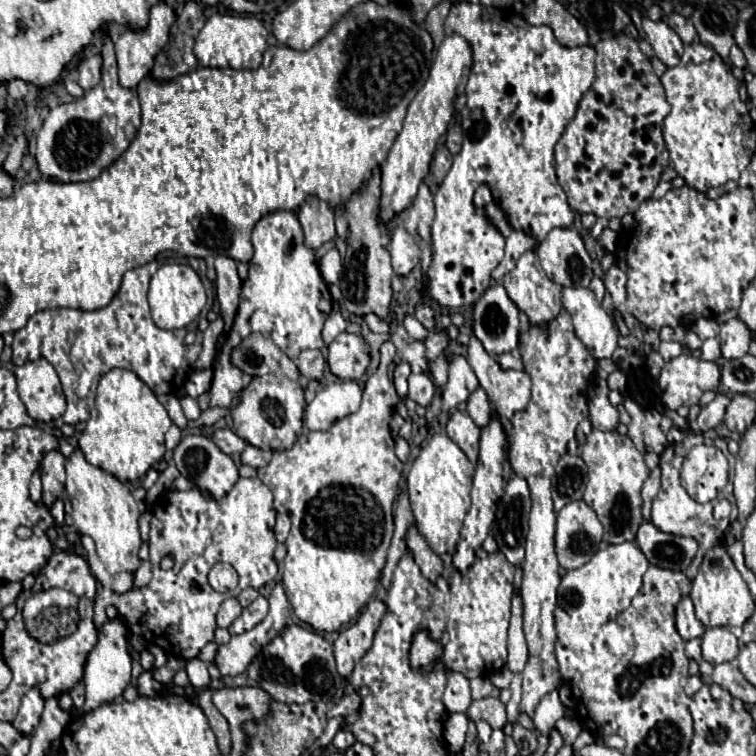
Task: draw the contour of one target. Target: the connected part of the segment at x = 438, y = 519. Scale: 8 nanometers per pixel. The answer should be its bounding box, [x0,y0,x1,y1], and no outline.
[407,433,473,555]

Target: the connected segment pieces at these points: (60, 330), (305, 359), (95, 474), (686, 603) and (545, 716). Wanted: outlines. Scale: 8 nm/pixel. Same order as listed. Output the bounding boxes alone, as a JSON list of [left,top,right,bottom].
[[12,262,201,425],[297,349,325,381],[65,449,141,575],[677,597,705,641],[533,689,567,733]]

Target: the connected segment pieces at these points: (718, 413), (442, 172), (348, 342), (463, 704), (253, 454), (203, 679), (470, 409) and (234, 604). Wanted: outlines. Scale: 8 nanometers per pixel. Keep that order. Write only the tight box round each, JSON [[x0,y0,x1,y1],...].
[[697,393,729,431],[430,145,453,185],[327,333,371,379],[443,671,473,713],[241,445,271,469],[187,659,211,689],[465,387,493,429],[217,599,241,629]]

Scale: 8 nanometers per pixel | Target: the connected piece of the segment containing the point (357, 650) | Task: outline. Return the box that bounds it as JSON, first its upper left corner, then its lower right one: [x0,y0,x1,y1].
[333,599,385,677]

